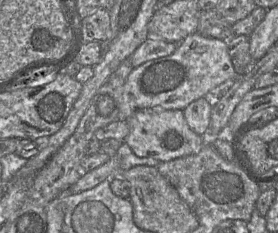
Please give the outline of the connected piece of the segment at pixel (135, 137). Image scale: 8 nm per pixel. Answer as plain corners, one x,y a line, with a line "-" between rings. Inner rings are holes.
145,108
137,110
127,120
129,133
124,143
138,157
168,162
198,153
205,145
204,136
195,133
187,124
183,110

